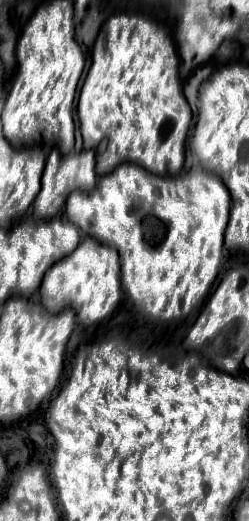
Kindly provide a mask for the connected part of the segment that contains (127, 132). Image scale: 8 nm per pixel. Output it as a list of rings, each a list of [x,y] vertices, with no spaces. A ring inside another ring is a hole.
[[[110,17],[94,43],[92,67],[78,99],[78,121],[84,149],[96,151],[98,173],[106,175],[120,163],[138,163],[150,173],[176,177],[184,165],[184,141],[190,129],[192,111],[184,99],[178,79],[178,53],[166,27],[146,17]]]

